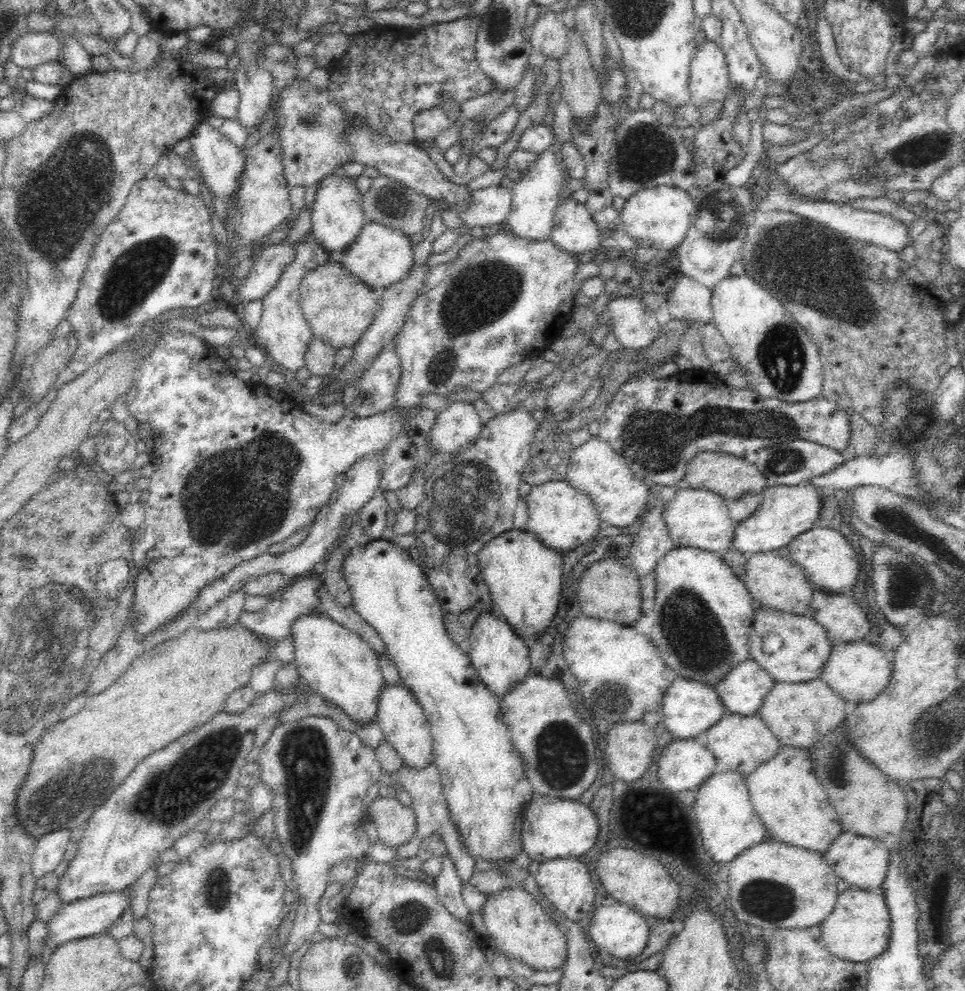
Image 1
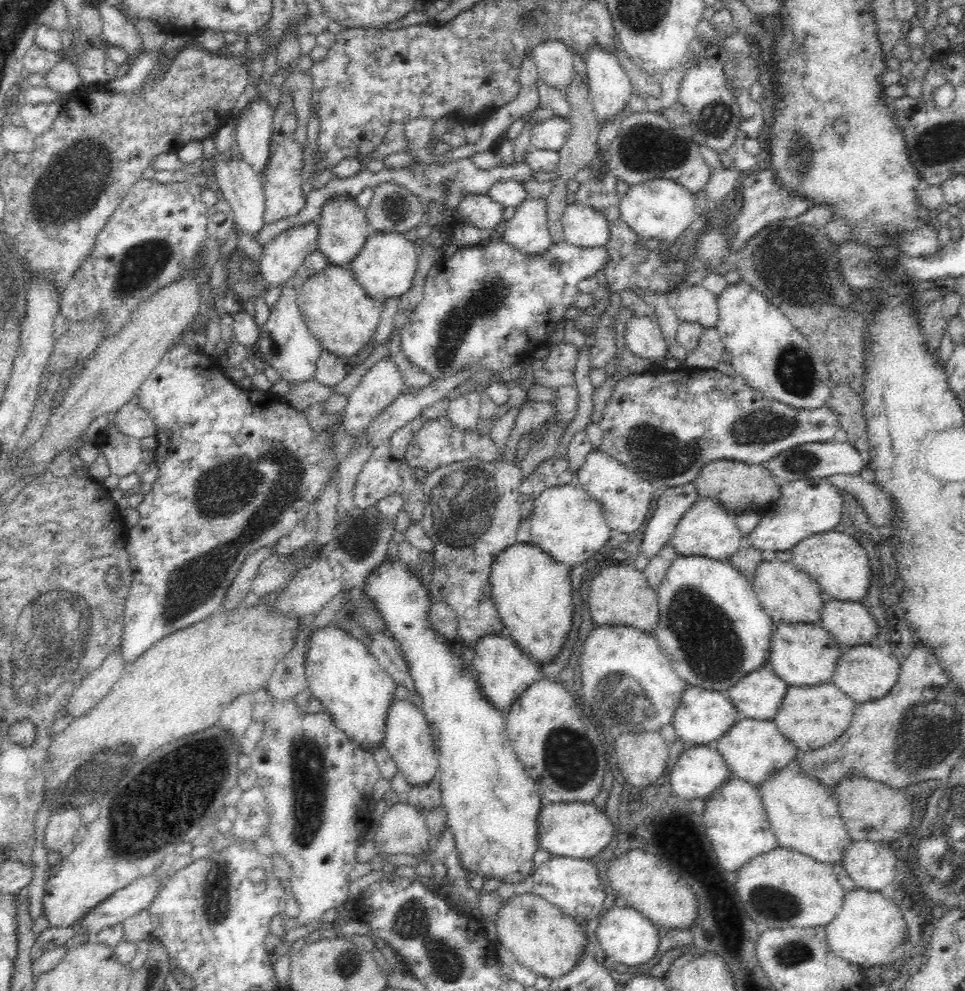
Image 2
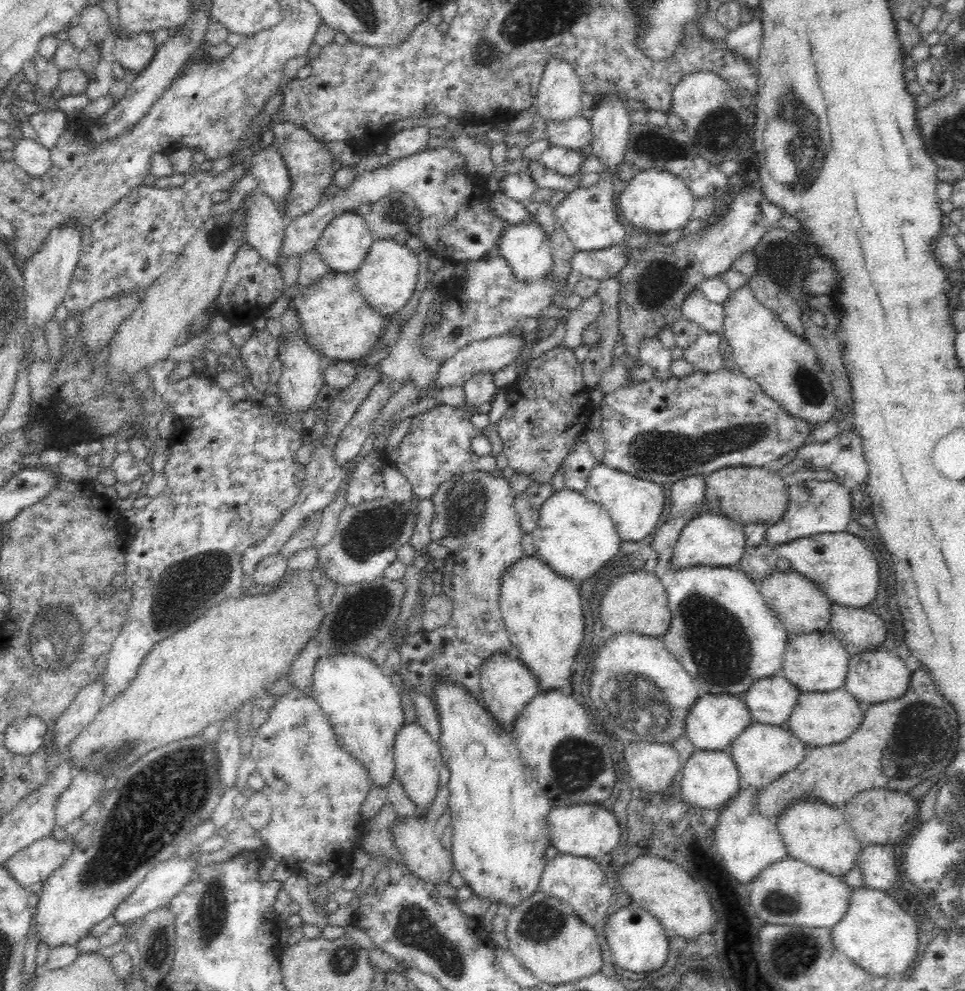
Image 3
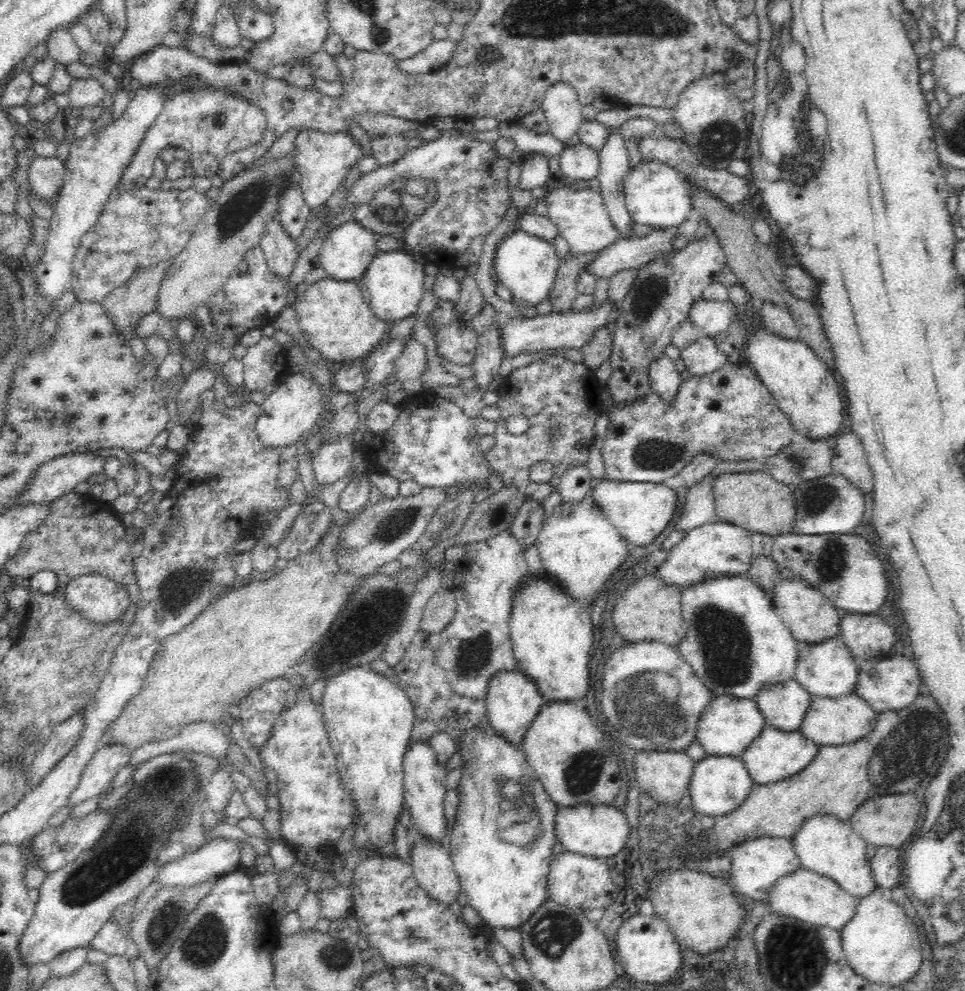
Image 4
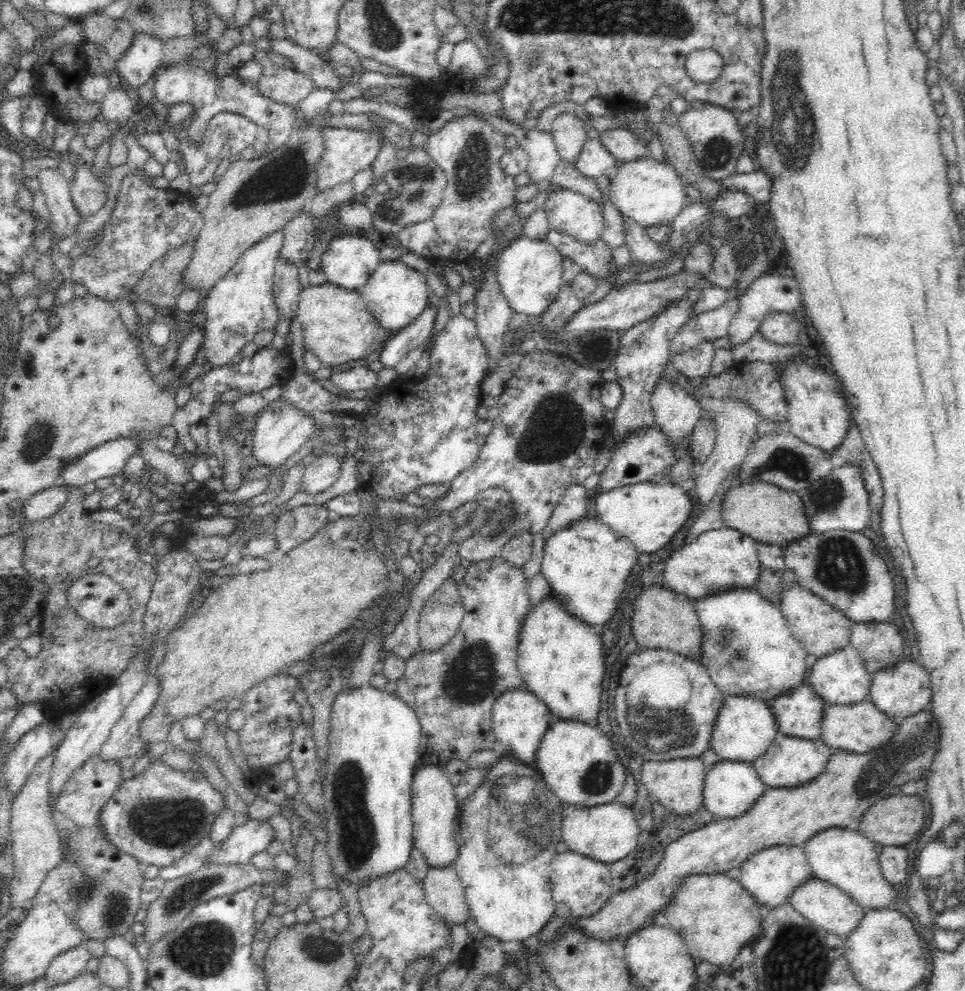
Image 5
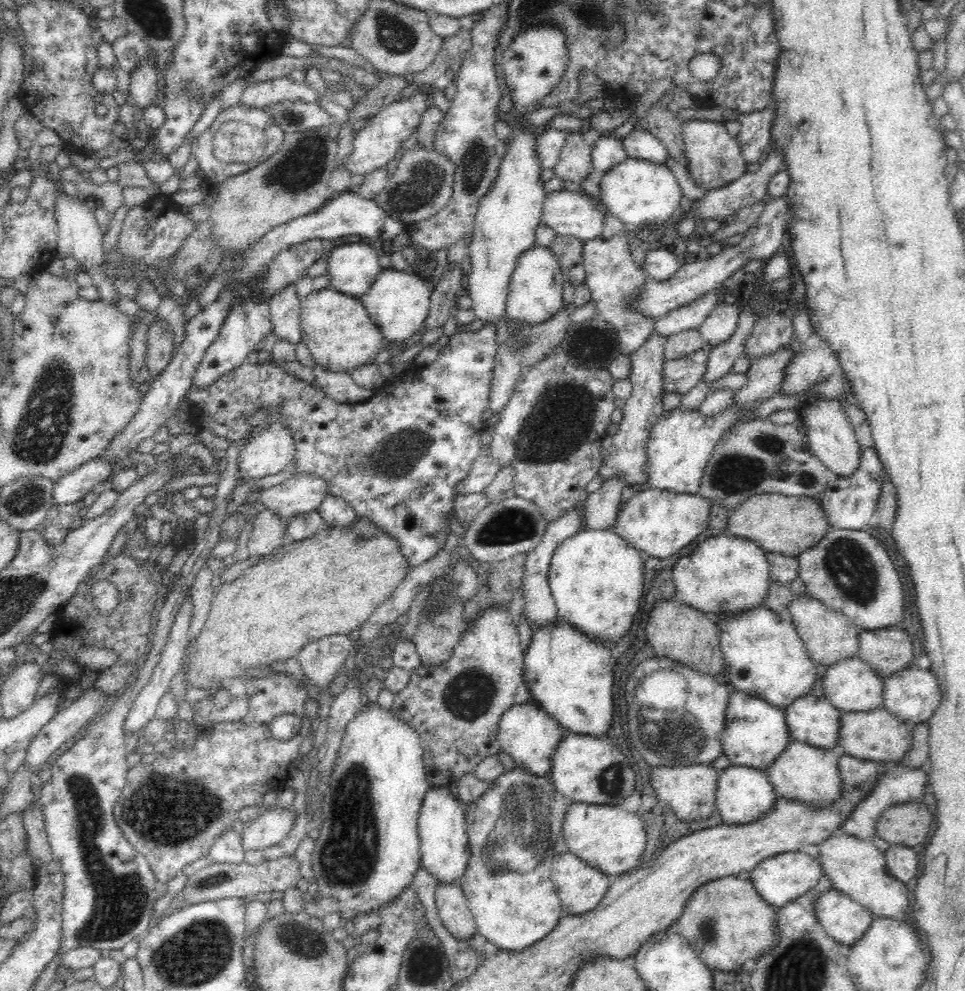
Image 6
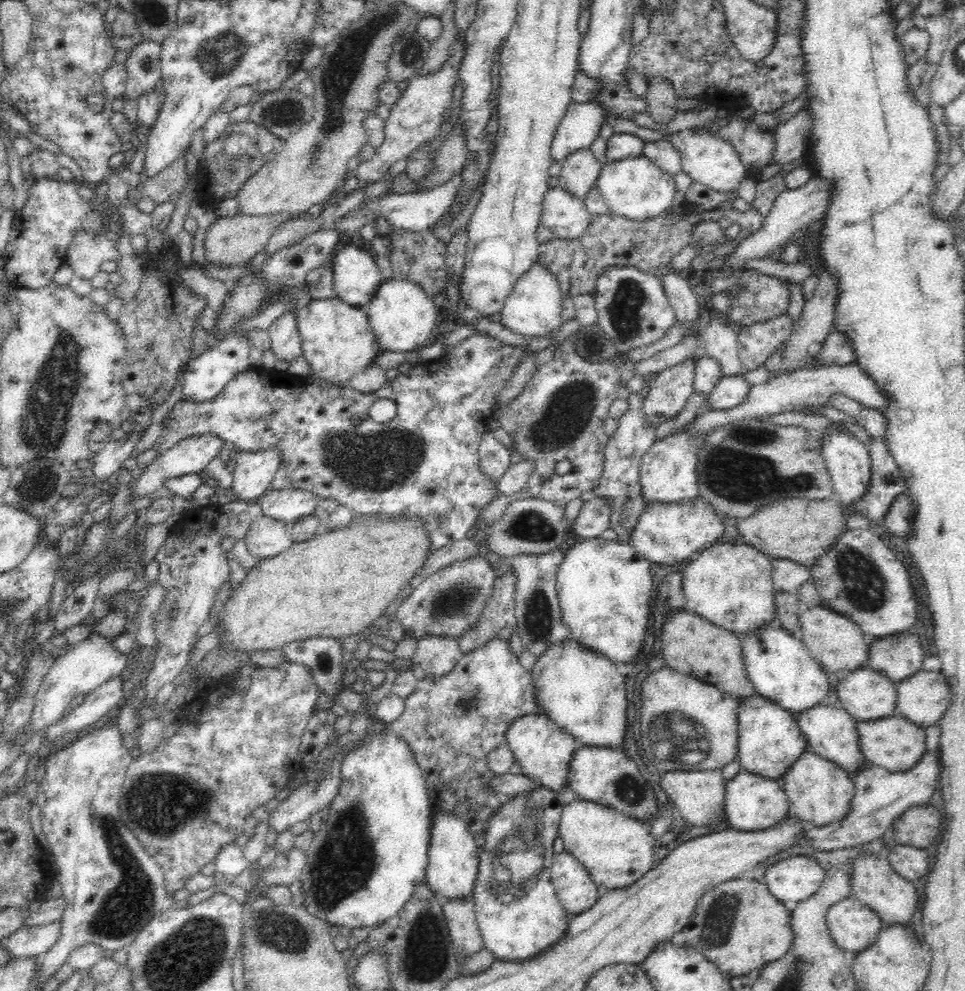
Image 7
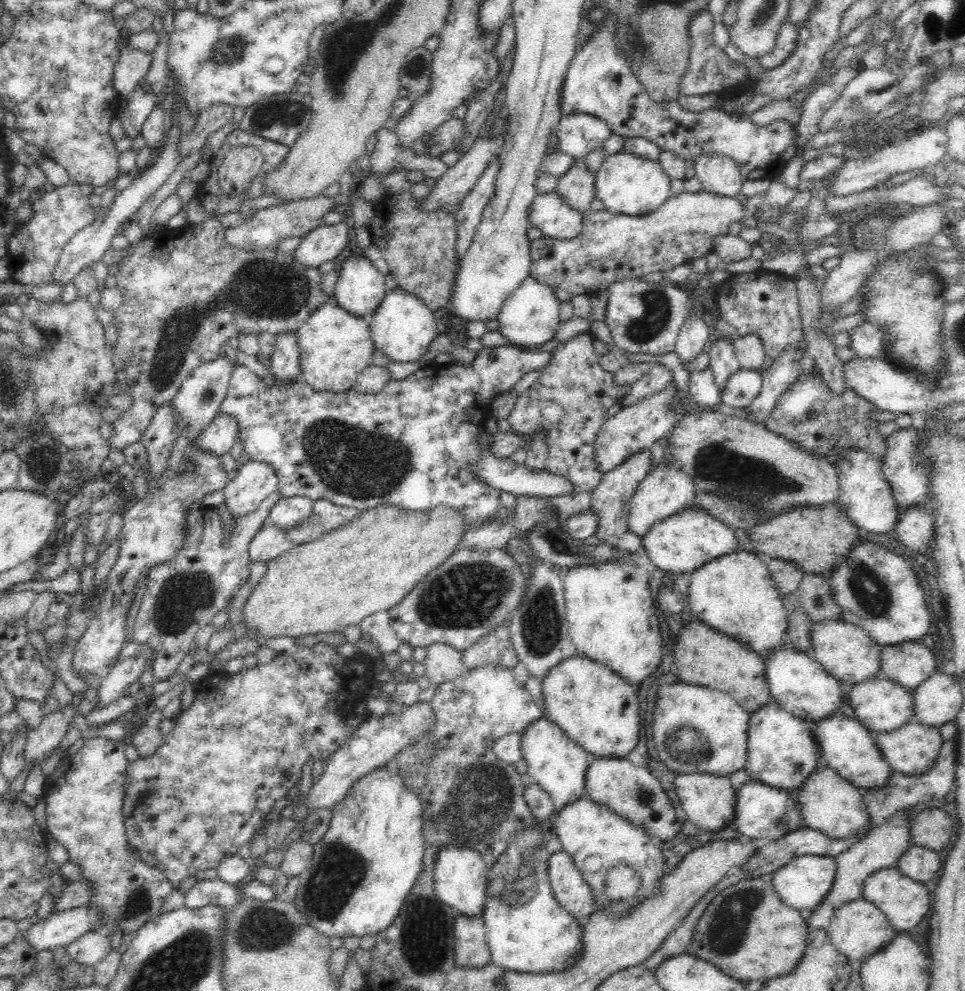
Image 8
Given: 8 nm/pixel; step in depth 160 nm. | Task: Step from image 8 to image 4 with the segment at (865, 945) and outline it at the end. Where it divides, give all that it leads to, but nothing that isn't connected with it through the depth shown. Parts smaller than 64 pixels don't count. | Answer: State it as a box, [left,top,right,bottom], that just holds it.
[763,868,860,930]

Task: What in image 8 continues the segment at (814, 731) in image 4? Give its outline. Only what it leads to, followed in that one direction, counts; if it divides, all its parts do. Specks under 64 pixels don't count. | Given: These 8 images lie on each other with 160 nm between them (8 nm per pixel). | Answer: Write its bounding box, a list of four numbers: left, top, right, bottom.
[872,718,943,775]

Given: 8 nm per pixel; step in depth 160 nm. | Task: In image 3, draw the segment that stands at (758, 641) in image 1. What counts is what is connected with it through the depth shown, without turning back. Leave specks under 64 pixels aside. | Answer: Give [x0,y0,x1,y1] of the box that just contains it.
[781,631,850,692]

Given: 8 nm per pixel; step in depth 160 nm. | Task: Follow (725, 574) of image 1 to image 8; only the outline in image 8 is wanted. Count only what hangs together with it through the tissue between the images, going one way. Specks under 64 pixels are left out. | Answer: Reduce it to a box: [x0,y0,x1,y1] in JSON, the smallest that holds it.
[762,640,842,724]

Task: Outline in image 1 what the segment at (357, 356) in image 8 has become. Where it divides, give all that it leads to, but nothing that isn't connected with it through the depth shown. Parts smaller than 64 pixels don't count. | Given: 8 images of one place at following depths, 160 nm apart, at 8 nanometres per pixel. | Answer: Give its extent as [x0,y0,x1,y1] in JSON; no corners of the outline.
[299,258,379,347]

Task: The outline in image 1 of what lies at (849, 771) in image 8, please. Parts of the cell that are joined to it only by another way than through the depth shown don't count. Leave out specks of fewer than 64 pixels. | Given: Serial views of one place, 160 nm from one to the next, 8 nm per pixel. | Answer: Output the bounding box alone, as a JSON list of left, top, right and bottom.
[714,660,775,716]

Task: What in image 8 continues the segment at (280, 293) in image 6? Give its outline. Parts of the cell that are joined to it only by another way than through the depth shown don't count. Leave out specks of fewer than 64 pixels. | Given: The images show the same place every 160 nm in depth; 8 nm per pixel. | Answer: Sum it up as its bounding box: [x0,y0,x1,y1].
[270,330,300,379]

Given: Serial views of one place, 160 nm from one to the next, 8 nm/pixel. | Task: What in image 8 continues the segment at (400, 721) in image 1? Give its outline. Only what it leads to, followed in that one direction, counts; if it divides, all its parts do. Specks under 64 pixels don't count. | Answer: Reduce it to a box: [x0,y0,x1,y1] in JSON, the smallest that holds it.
[433,844,489,916]

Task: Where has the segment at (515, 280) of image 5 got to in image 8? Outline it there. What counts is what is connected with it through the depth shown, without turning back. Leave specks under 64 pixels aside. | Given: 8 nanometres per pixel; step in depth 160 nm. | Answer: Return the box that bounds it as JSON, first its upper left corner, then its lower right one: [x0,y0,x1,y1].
[498,276,562,348]

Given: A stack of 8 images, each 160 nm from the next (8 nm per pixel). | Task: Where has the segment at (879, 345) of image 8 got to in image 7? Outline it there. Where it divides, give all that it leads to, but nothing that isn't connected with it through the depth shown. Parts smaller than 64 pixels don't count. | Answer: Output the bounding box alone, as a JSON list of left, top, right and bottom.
[801,330,854,369]

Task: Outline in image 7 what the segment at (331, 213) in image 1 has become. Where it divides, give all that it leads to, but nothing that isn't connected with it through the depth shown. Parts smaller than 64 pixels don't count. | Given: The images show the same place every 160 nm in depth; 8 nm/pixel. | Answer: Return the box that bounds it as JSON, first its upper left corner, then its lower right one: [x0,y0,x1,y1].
[332,244,382,307]

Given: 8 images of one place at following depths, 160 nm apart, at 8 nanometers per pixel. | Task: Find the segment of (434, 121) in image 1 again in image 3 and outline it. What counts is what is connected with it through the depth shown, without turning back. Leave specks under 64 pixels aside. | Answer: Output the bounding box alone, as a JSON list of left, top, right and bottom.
[386,126,431,161]

